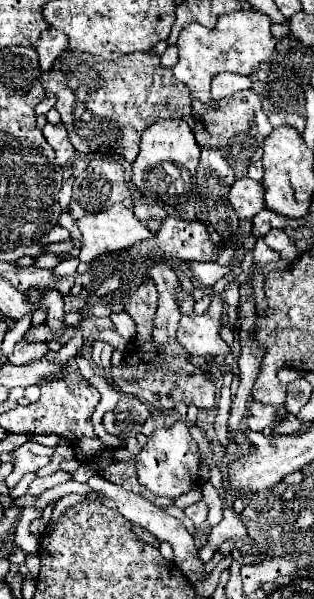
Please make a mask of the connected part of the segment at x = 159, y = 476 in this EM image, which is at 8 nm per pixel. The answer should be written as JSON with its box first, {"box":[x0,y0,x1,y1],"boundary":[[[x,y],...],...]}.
{"box":[136,421,200,499],"boundary":[[[176,421],[176,425],[170,429],[158,429],[148,439],[148,443],[142,447],[140,455],[136,457],[136,467],[138,467],[140,483],[148,491],[152,491],[154,495],[174,499],[174,497],[198,487],[200,485],[200,479],[198,479],[198,443],[192,439],[188,425],[182,421]]]}

